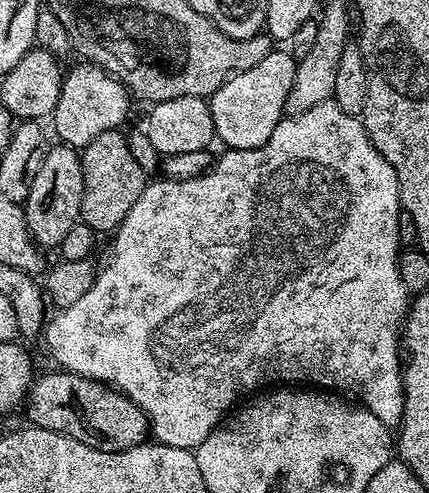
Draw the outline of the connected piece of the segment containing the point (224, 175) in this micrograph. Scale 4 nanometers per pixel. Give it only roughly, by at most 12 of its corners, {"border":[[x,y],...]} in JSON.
{"border":[[333,99],[157,178],[43,341],[195,450],[396,429],[403,209]]}

